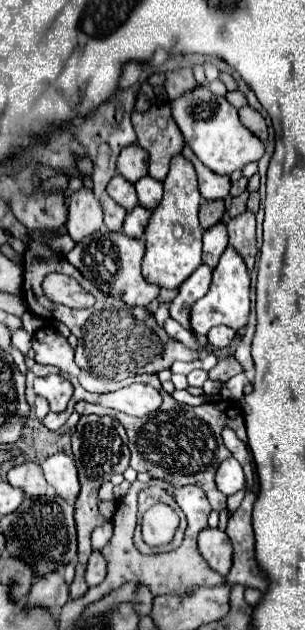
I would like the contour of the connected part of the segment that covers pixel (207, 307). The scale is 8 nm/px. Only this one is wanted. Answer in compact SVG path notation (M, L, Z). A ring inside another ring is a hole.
M227 247L221 255L219 265L213 269L211 289L191 309L191 331L197 335L207 335L207 331L215 325L227 325L235 331L245 327L249 319L249 285L251 279L243 259L239 257L239 253L235 253L233 247Z

